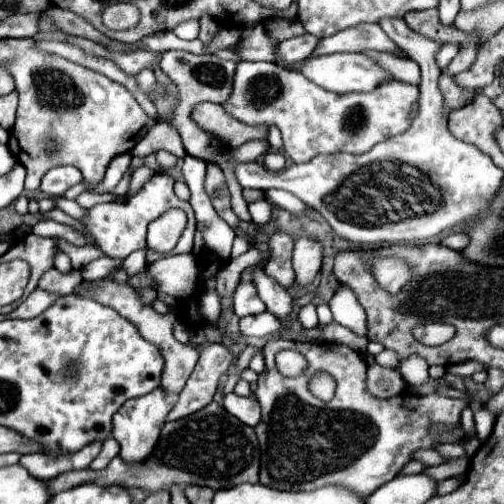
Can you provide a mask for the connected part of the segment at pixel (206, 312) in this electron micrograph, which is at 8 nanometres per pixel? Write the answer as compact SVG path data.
M205 292L201 296L201 316L209 322L219 320L219 296L217 296L217 292Z

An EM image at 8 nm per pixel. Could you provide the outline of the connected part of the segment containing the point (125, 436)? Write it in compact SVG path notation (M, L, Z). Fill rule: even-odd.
M155 388L153 392L141 396L141 398L131 398L127 400L119 412L113 416L113 438L121 444L121 458L127 460L127 462L143 462L153 446L157 444L159 440L159 432L161 432L161 426L167 418L167 414L171 412L173 404L167 400L167 392L163 388Z

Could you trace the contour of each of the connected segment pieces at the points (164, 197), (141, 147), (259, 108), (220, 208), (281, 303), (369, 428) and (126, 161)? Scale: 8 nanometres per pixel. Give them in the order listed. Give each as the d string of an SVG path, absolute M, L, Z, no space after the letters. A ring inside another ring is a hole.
M155 172L143 184L143 188L137 194L133 194L131 198L127 198L123 202L115 202L115 204L99 204L99 206L87 210L85 218L81 218L79 222L95 236L97 246L103 250L105 256L111 256L111 258L127 258L133 250L147 248L147 226L149 226L149 222L153 222L155 218L159 218L171 206L179 206L183 212L189 212L189 222L187 222L187 228L183 230L183 236L179 238L177 246L169 254L191 252L193 250L193 234L195 234L193 208L191 208L189 202L183 202L183 200L179 200L175 196L173 184L175 184L175 180L171 178L171 174L167 174L167 172Z
M155 122L153 128L149 128L149 132L143 136L143 140L139 140L139 144L131 150L131 156L149 156L157 150L167 150L171 154L175 154L177 158L187 156L183 144L181 144L181 136L179 132L167 124L167 122Z
M239 62L233 94L223 104L225 110L235 116L237 120L245 124L275 124L281 130L281 138L285 144L285 152L293 158L293 162L309 162L317 154L335 154L335 152L347 152L347 154L363 154L369 152L375 144L403 134L417 112L417 100L419 100L419 88L405 84L405 82L387 82L373 92L353 92L353 94L335 94L335 92L323 92L317 84L313 84L301 74L301 72L289 72L281 68L279 64L271 62Z
M209 164L207 166L207 176L205 176L205 192L207 196L211 198L217 214L233 228L237 228L239 224L239 218L233 214L231 210L231 204L229 204L229 190L227 190L227 184L225 184L225 176L221 172L219 166L215 164Z
M255 268L253 284L257 286L257 292L265 302L267 310L275 314L279 320L289 320L289 316L293 314L293 296L283 286L279 286L273 278L265 276L263 268Z
M269 340L263 346L265 370L259 374L259 386L255 396L263 408L261 424L255 426L259 446L261 446L261 484L279 490L315 490L325 484L345 486L361 496L369 496L379 486L393 480L401 468L413 458L417 450L435 448L439 442L433 438L433 426L459 426L461 410L467 406L465 400L429 394L419 396L405 392L395 398L377 400L367 394L365 388L365 360L359 352L343 344L295 344L289 340ZM281 350L297 350L309 360L305 374L297 378L285 378L275 368L275 354ZM317 372L327 372L337 378L335 408L319 408L319 398L309 392L309 380Z
M129 154L117 156L117 158L109 164L109 168L107 168L107 172L105 172L105 178L103 178L97 186L93 186L91 192L97 192L97 194L107 194L107 192L111 192L111 190L119 184L119 180L121 180L121 176L123 176L123 172L127 170L129 164L131 164L131 156L129 156Z

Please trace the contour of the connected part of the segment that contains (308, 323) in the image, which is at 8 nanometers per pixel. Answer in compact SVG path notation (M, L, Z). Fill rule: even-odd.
M307 304L299 310L299 322L303 324L303 328L313 328L319 324L317 320L317 312L315 312L315 306L313 304Z

